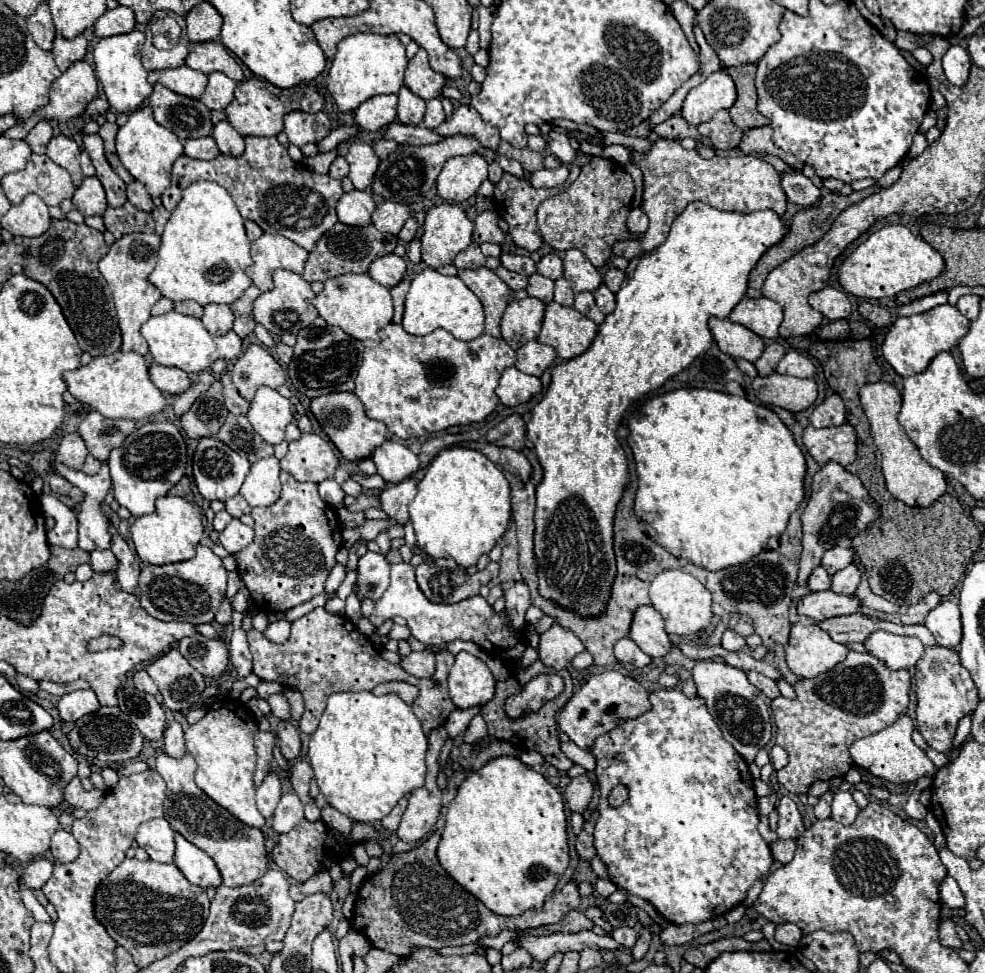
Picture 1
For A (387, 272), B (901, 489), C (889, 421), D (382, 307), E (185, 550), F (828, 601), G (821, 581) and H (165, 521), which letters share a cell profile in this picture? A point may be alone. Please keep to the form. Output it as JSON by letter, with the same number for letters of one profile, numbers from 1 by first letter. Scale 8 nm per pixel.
{"A":1,"B":2,"C":2,"D":3,"E":4,"F":5,"G":6,"H":4}

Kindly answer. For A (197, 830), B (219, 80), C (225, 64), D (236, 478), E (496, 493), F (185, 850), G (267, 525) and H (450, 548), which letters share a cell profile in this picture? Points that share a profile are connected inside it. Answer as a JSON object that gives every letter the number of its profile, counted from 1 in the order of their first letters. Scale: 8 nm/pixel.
{"A":1,"B":2,"C":3,"D":4,"E":5,"F":6,"G":7,"H":5}

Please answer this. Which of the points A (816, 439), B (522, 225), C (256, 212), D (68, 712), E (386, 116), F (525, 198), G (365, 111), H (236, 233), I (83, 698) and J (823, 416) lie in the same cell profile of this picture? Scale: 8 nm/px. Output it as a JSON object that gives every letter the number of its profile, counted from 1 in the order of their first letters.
{"A":1,"B":2,"C":3,"D":4,"E":5,"F":2,"G":5,"H":6,"I":4,"J":7}

